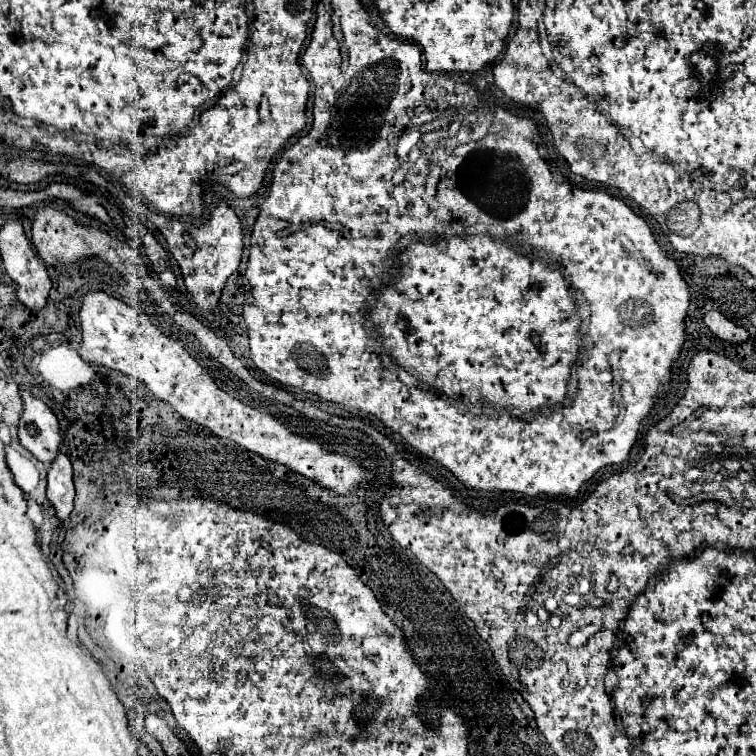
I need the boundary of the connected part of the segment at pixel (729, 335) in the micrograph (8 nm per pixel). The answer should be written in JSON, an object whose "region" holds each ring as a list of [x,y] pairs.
{"region":[[[709,311],[709,313],[705,313],[703,321],[705,321],[705,325],[707,325],[719,339],[723,339],[723,341],[743,343],[743,341],[749,339],[747,329],[743,329],[743,327],[731,323],[727,317],[723,317],[723,315],[717,313],[717,311]]]}

